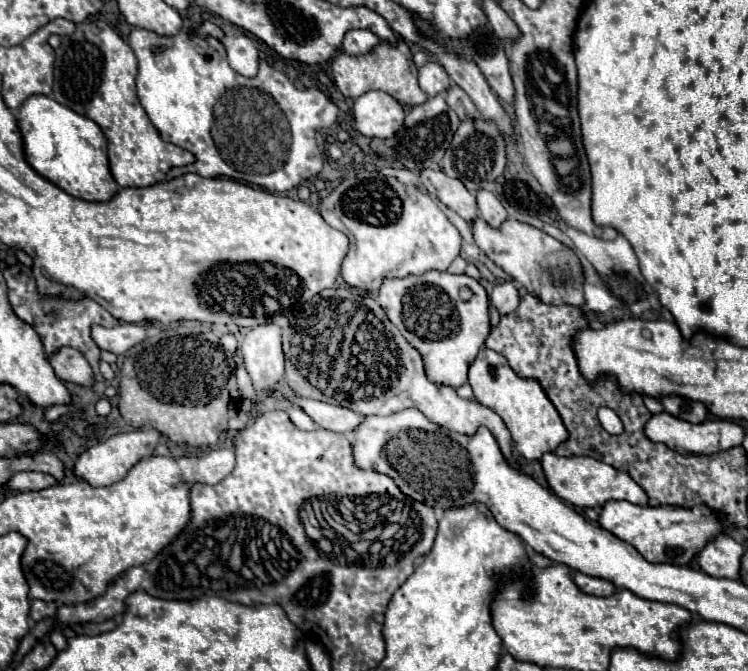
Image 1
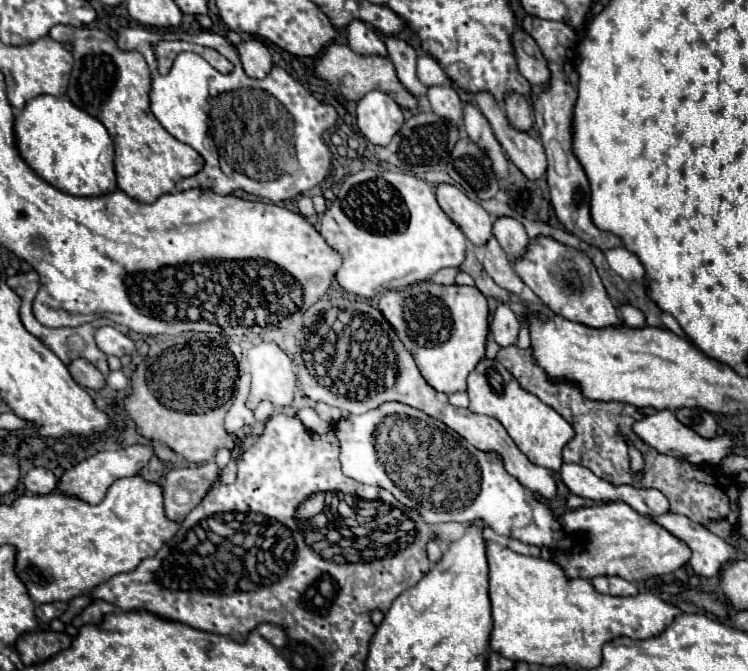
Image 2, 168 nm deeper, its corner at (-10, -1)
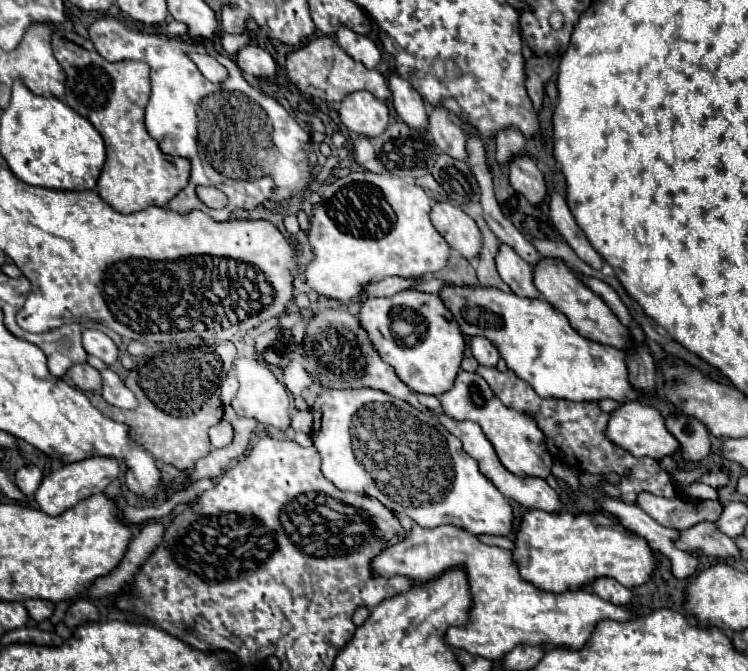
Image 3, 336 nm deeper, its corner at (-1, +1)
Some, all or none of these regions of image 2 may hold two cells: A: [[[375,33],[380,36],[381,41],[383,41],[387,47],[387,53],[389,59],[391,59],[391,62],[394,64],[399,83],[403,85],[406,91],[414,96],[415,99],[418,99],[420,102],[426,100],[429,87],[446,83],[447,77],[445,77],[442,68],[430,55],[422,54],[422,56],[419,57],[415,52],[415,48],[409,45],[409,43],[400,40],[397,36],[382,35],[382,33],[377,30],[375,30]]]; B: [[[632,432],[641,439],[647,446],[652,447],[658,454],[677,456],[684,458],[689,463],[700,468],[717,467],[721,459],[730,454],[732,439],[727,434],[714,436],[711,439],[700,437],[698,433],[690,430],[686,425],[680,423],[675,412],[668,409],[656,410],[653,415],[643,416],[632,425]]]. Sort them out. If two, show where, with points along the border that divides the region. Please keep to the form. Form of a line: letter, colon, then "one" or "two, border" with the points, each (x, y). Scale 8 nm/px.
A: two, border (417, 56), (416, 76), (427, 88)
B: one

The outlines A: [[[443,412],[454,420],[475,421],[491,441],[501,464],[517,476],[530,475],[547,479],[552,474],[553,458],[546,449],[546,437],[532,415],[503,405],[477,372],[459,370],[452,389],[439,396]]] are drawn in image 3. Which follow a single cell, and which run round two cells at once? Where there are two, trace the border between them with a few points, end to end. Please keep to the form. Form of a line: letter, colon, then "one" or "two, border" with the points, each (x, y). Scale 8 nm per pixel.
A: one

